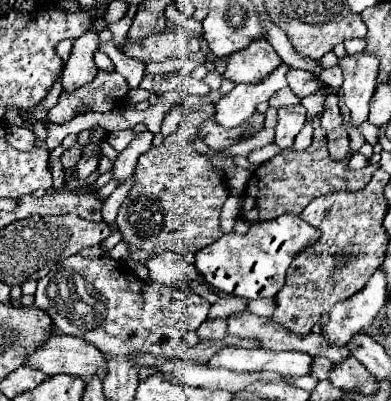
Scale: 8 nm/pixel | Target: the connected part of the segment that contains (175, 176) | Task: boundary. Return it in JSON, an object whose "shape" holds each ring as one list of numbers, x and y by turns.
{"shape":[[211,105,194,107,189,116,185,116,185,120,181,120,179,128,163,140,161,146,157,146,157,148,153,146,147,154,143,154,139,158,137,168,135,168,137,182,135,182,129,198,121,204,117,220,115,220,119,232,123,234,123,242,127,242,127,246,129,246,129,260,131,262,145,264,147,258,151,258,155,254,161,254,165,250,173,250,177,254,197,252,197,250,209,246,211,242,215,242,221,236,219,214,221,214,221,208,223,208,223,204,229,196,229,190,227,190,223,178,213,172,211,160,207,160,205,156,201,156,193,148,197,126,213,112,214,107]]}

